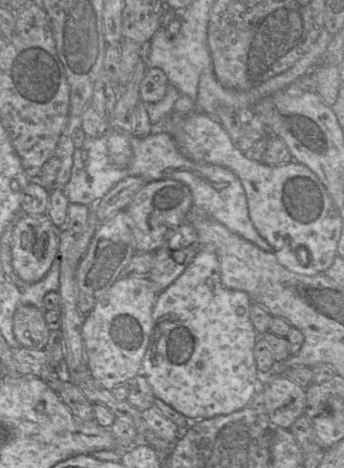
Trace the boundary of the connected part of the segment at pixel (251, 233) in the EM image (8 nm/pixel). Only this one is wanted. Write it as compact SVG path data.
M109 126L100 138L87 137L83 145L74 150L71 176L64 193L70 203L89 207L129 176L141 177L145 182L174 179L184 183L191 191L193 210L208 215L262 250L275 253L250 219L247 197L240 179L228 168L187 158L180 152L174 139L163 131L154 130L146 137L136 137L130 132Z

